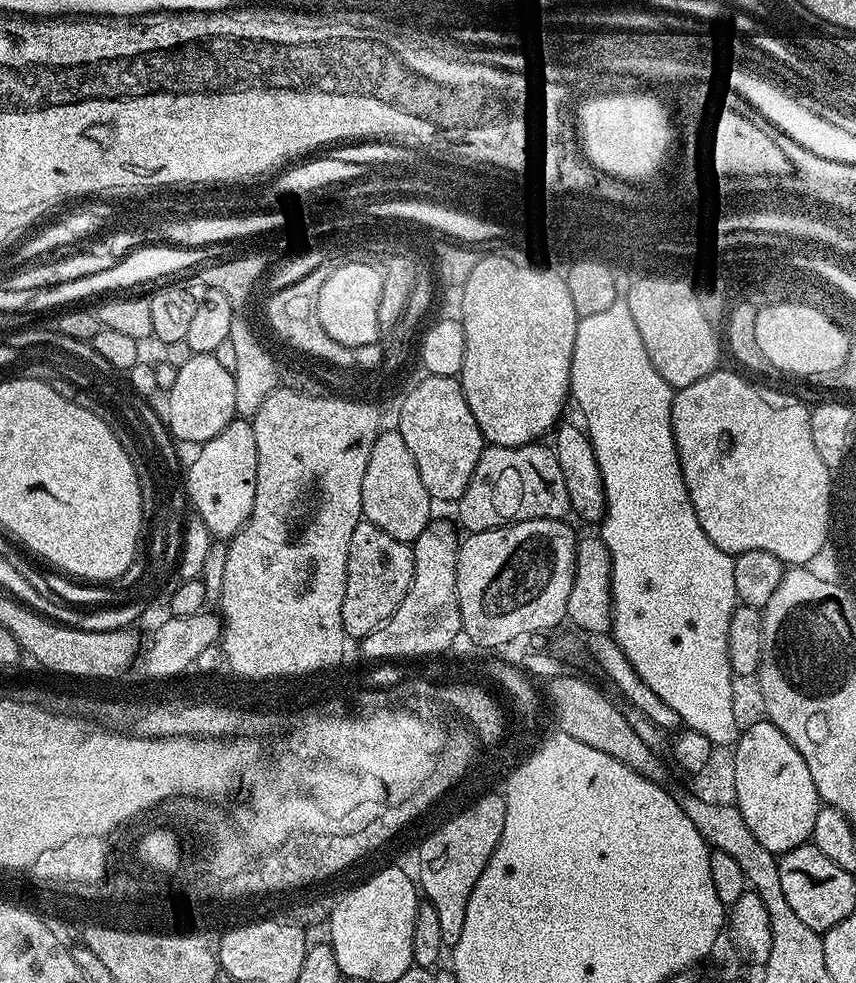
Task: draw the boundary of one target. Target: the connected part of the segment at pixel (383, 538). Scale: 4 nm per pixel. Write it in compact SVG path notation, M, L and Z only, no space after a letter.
M361 519L350 537L350 554L346 562L346 598L342 598L345 637L363 638L381 628L394 610L398 610L402 598L406 598L406 590L410 590L413 578L412 544L398 542L398 538L386 534L386 530L378 530L378 526L369 520Z

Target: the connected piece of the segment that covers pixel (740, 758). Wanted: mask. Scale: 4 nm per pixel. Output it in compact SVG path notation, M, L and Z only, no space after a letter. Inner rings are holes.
M766 718L739 733L734 744L734 777L737 790L735 805L737 810L746 818L746 826L754 833L754 838L766 846L766 850L783 854L794 850L798 846L809 843L814 830L814 818L818 818L820 809L820 795L814 790L814 778L810 778L810 770L806 766L806 758L794 750L790 738L778 730Z

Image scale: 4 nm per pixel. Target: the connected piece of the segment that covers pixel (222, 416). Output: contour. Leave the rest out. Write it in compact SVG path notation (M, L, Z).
M193 354L176 369L172 387L167 389L168 416L166 427L177 441L199 446L214 438L226 428L231 420L237 419L232 372L221 366L218 358L210 354Z

